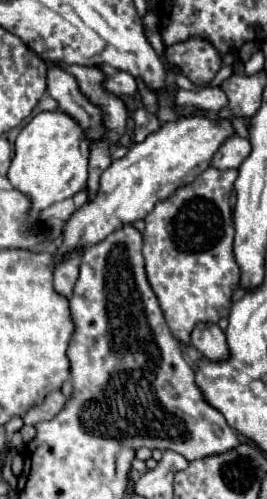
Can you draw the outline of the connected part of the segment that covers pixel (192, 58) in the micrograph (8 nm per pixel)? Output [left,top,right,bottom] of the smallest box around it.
[166,38,222,84]

